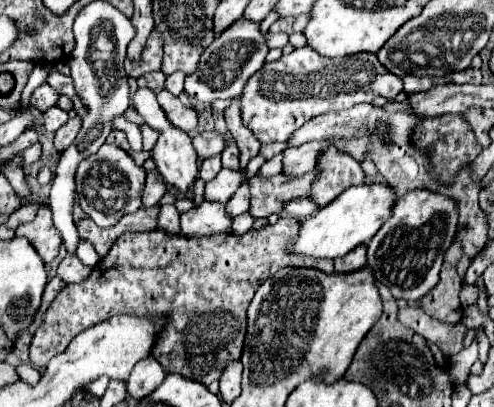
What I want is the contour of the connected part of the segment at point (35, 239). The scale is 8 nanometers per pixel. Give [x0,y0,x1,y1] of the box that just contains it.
[16,206,62,266]

